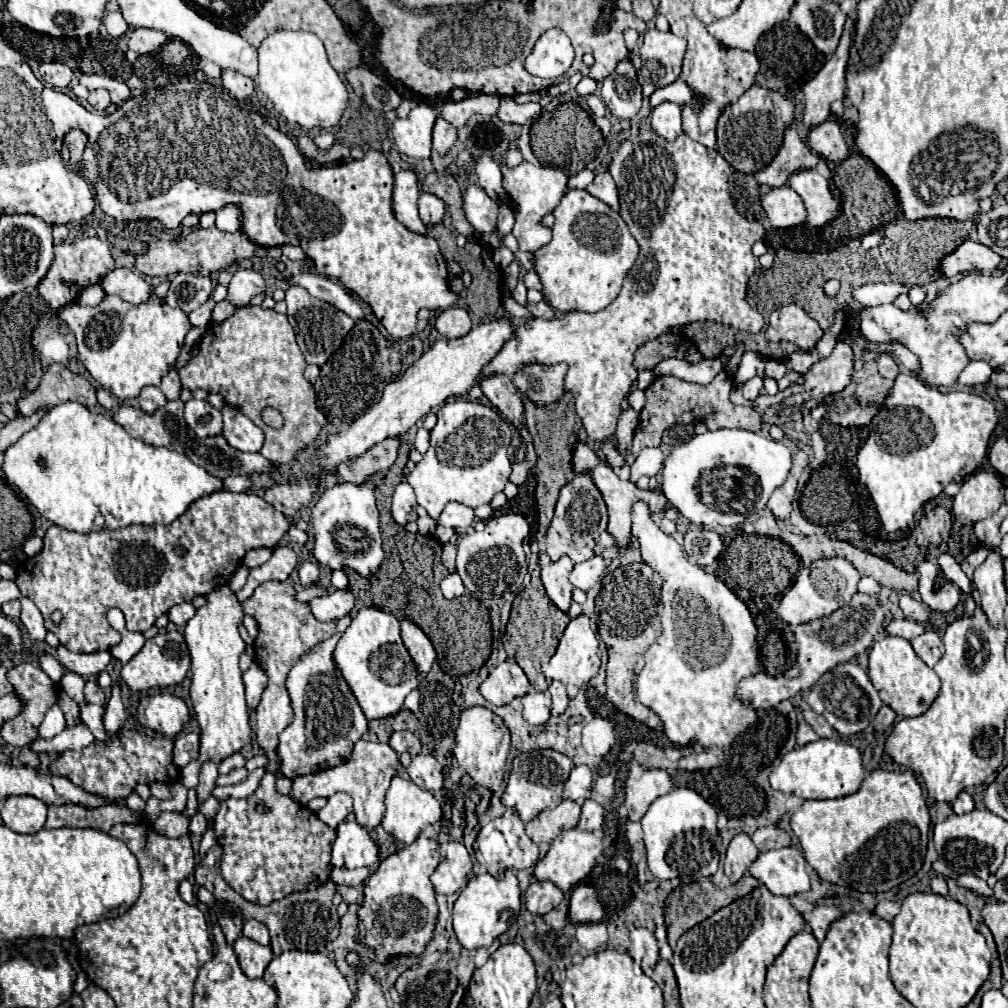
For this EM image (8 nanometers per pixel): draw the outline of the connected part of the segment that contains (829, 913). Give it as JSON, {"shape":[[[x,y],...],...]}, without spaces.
{"shape":[[[816,906],[812,912],[802,914],[806,924],[810,926],[812,934],[818,938],[818,942],[822,942],[830,930],[830,924],[840,920],[846,912],[838,906]]]}

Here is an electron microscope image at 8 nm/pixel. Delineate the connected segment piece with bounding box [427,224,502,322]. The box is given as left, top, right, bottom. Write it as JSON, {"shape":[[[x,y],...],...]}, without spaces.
{"shape":[[[438,224],[438,226],[430,226],[427,231],[427,235],[437,240],[440,251],[447,262],[458,262],[464,271],[470,272],[472,276],[472,283],[466,289],[465,299],[470,312],[474,312],[482,322],[484,320],[490,320],[496,316],[498,308],[500,308],[500,282],[502,282],[502,272],[500,268],[494,264],[492,260],[492,254],[480,244],[480,242],[468,242],[465,247],[459,248],[456,244],[456,236],[451,233],[444,224]]]}

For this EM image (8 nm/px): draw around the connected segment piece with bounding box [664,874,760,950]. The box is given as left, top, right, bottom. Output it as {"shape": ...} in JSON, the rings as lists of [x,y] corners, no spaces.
{"shape":[[[744,874],[740,882],[728,886],[728,888],[716,888],[710,880],[700,880],[700,882],[690,882],[690,884],[682,884],[681,887],[675,888],[665,901],[665,924],[667,926],[668,944],[674,950],[680,934],[684,934],[686,930],[690,930],[692,926],[704,922],[706,918],[710,918],[714,912],[718,912],[720,908],[732,904],[734,900],[750,894],[756,886],[760,886],[760,882],[756,878],[752,878],[750,874]]]}

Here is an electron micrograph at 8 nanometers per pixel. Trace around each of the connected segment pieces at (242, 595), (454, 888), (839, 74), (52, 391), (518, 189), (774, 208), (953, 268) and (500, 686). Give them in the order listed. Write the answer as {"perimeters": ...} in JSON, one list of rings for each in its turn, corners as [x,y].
{"perimeters":[[[[280,546],[274,550],[272,558],[268,562],[264,562],[262,566],[250,570],[246,584],[242,586],[240,592],[236,592],[238,602],[244,602],[246,598],[250,598],[254,594],[254,590],[268,580],[288,580],[290,574],[294,572],[294,568],[298,566],[298,556],[294,554],[294,550],[290,550],[288,546]]],[[[460,842],[440,844],[440,864],[430,878],[436,894],[454,894],[462,890],[468,882],[470,870],[470,854]]],[[[850,16],[840,38],[840,44],[830,62],[826,62],[820,72],[804,86],[804,126],[810,130],[830,118],[830,104],[838,98],[844,98],[846,90],[846,62],[848,62],[848,48],[852,44],[852,28],[854,18]]],[[[50,364],[40,380],[40,386],[32,394],[20,398],[16,410],[26,416],[36,408],[52,408],[68,400],[80,402],[90,410],[98,406],[96,388],[86,378],[70,372],[64,364]]],[[[504,156],[500,158],[500,170],[502,170],[502,186],[510,196],[510,208],[516,218],[512,234],[518,240],[518,248],[522,252],[536,252],[538,248],[542,248],[552,240],[552,230],[544,224],[544,218],[558,206],[562,196],[568,192],[568,176],[558,168],[534,166],[530,162],[522,162],[514,168],[508,168]]],[[[790,186],[770,188],[762,196],[762,208],[772,228],[790,228],[806,222],[802,198]]],[[[966,240],[964,244],[958,246],[958,250],[954,250],[952,254],[948,254],[942,260],[942,272],[944,276],[956,276],[958,272],[968,274],[968,272],[980,272],[980,274],[990,274],[994,270],[998,270],[1002,262],[1002,256],[992,252],[990,248],[986,248],[980,242],[972,242]]],[[[506,660],[496,666],[480,684],[480,694],[494,706],[506,706],[514,698],[522,698],[524,694],[528,694],[530,688],[532,686],[524,670],[514,660]]]]}

